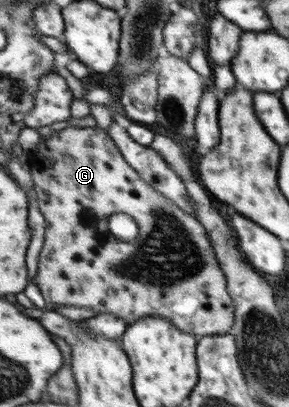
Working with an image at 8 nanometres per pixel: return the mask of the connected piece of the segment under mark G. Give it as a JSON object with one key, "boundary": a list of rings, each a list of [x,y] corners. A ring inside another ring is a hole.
{"boundary":[[[70,126],[65,130],[56,131],[51,137],[43,137],[34,151],[34,155],[30,156],[31,164],[33,165],[35,188],[38,192],[39,207],[46,219],[46,240],[40,254],[36,283],[40,287],[49,308],[55,305],[89,307],[97,315],[119,315],[122,319],[129,321],[129,325],[150,316],[162,316],[168,320],[172,320],[176,326],[181,327],[184,331],[197,335],[200,338],[209,335],[233,333],[238,319],[237,305],[235,304],[236,301],[233,298],[233,294],[229,291],[229,279],[224,268],[221,266],[221,260],[219,257],[216,257],[216,251],[214,251],[214,247],[210,243],[207,227],[196,216],[182,210],[173,199],[170,199],[167,195],[158,191],[151,183],[148,183],[138,173],[138,170],[130,165],[129,160],[122,153],[121,147],[115,146],[109,130],[98,128],[98,126],[91,128]],[[115,213],[127,213],[136,219],[141,229],[138,240],[133,242],[124,241],[111,230],[111,217]]]}

